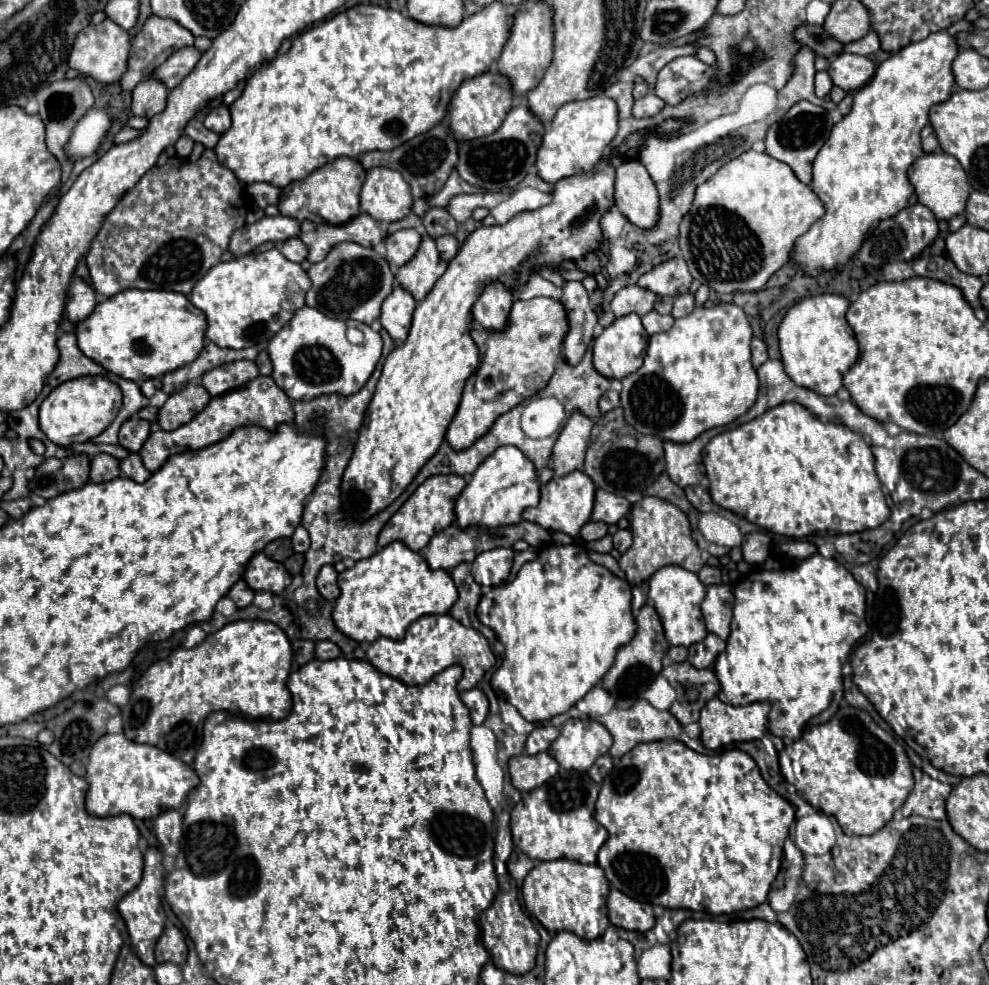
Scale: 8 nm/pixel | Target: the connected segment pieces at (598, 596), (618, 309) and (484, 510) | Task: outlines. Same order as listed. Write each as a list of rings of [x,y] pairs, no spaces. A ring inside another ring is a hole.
[[[547,545],[545,549],[539,551],[537,559],[525,563],[517,577],[511,581],[511,583],[505,583],[505,585],[499,585],[499,587],[493,587],[489,593],[485,593],[479,601],[479,607],[477,607],[477,615],[479,615],[479,621],[487,627],[491,627],[495,631],[495,635],[503,635],[501,643],[504,647],[504,659],[501,664],[501,667],[493,673],[491,677],[491,685],[495,689],[495,693],[499,697],[503,697],[505,701],[513,703],[517,707],[517,711],[531,723],[543,723],[543,721],[549,721],[551,717],[559,715],[559,713],[565,713],[569,711],[579,699],[585,697],[587,691],[591,691],[595,685],[601,683],[603,675],[609,671],[613,659],[615,659],[615,653],[619,647],[627,645],[633,635],[635,635],[635,619],[631,615],[631,585],[625,581],[625,579],[619,579],[615,577],[607,567],[603,565],[597,565],[589,559],[585,547],[581,545]]]
[[[627,285],[613,297],[611,309],[615,317],[623,317],[627,313],[637,313],[639,317],[643,317],[653,309],[655,299],[657,299],[655,293],[641,289],[639,285]]]
[[[499,447],[489,459],[485,459],[471,481],[459,495],[455,503],[455,523],[461,529],[481,527],[495,529],[503,525],[517,525],[521,521],[521,513],[527,507],[539,503],[539,481],[533,463],[517,449],[517,447]]]

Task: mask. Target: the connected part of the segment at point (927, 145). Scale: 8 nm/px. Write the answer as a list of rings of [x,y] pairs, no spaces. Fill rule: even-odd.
[[[927,125],[927,127],[921,131],[921,141],[923,141],[923,151],[925,151],[925,153],[933,153],[933,151],[939,147],[937,137],[935,137],[931,125]]]

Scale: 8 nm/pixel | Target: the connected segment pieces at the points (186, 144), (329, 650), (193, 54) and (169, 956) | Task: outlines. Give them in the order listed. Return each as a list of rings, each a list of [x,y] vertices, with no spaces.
[[[181,135],[179,141],[175,143],[175,151],[179,157],[189,157],[189,153],[193,151],[193,139],[187,135]]]
[[[323,641],[323,643],[315,643],[315,657],[321,659],[321,661],[337,659],[337,657],[341,657],[341,651],[339,651],[339,647],[335,643]]]
[[[183,47],[175,51],[165,63],[161,63],[151,75],[159,79],[167,89],[173,89],[191,73],[195,63],[199,61],[199,55],[201,51],[197,51],[195,47]]]
[[[167,925],[163,935],[159,937],[159,943],[155,947],[155,959],[157,963],[175,963],[183,965],[187,959],[187,945],[183,939],[183,933],[175,925]]]

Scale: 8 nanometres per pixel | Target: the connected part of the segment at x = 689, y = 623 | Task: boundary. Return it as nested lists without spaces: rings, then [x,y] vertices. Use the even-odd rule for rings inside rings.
[[[667,565],[649,579],[649,599],[653,601],[653,607],[661,617],[665,639],[671,645],[689,647],[707,637],[707,629],[703,623],[703,615],[701,615],[701,601],[705,599],[705,593],[707,589],[699,581],[699,577],[679,565]]]

